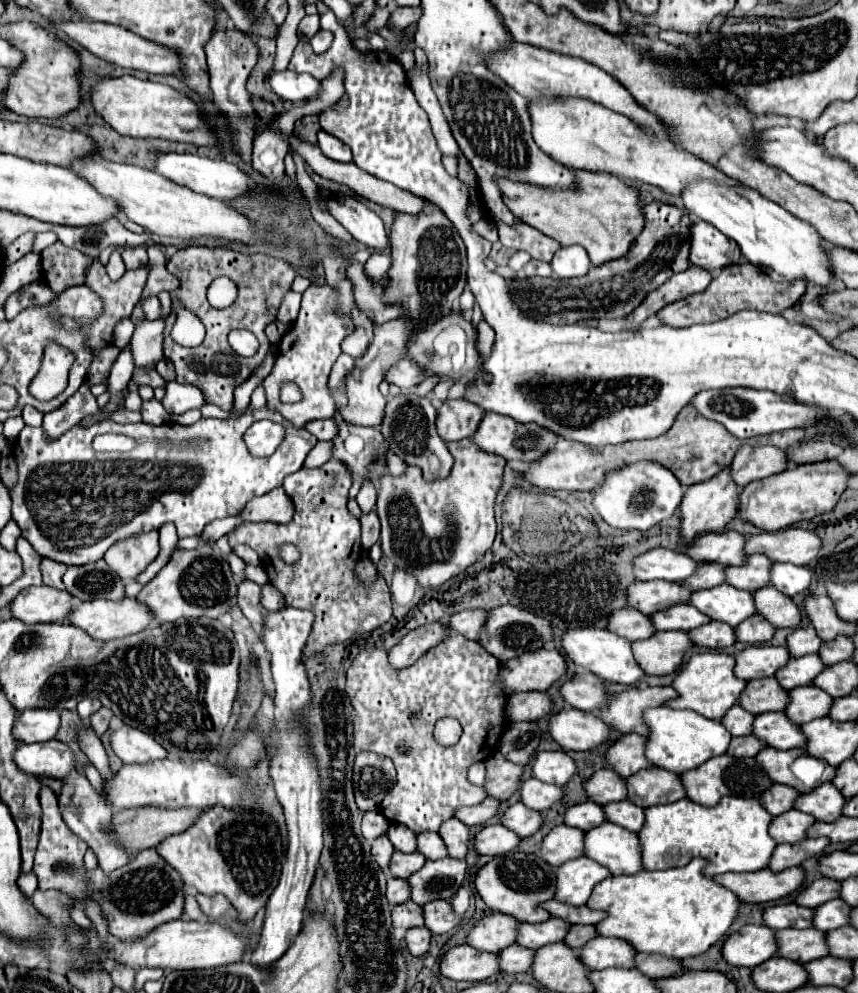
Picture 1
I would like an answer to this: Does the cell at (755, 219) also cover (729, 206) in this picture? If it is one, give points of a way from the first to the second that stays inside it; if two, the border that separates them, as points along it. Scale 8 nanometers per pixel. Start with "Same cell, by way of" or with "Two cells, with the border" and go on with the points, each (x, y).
Same cell, by way of (745, 214)

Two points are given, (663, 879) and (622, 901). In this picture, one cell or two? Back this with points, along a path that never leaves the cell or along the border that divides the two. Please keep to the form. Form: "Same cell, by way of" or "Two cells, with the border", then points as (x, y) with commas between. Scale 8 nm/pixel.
Same cell, by way of (643, 889)

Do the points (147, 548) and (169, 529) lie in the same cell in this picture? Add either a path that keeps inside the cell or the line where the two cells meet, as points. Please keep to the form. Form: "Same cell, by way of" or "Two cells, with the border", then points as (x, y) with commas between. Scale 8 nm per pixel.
Two cells, with the border (135, 580), (158, 557), (158, 554), (160, 553), (161, 548), (159, 545), (158, 530)

